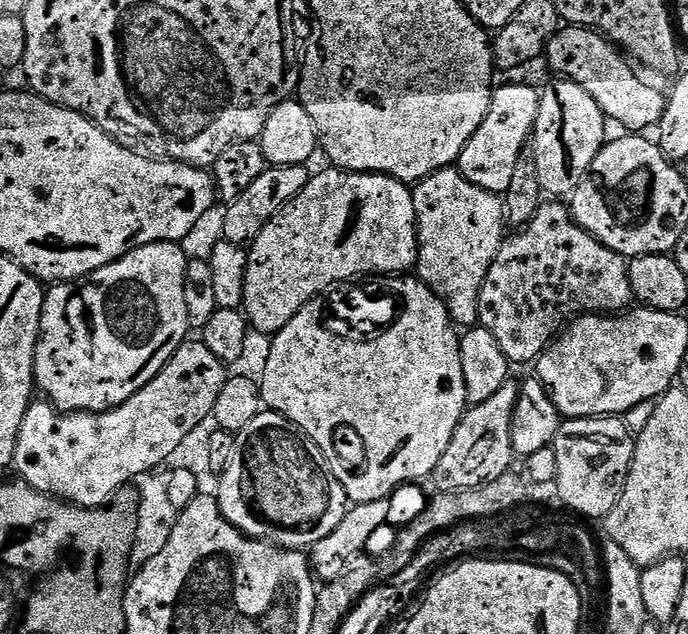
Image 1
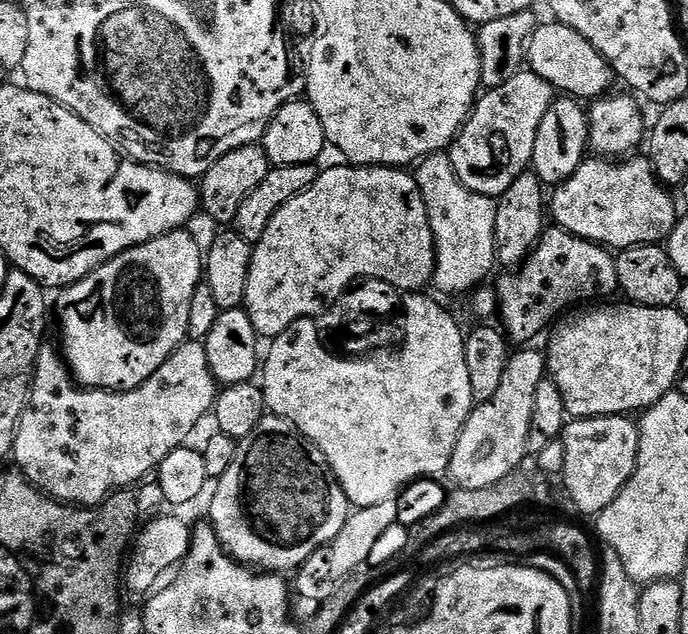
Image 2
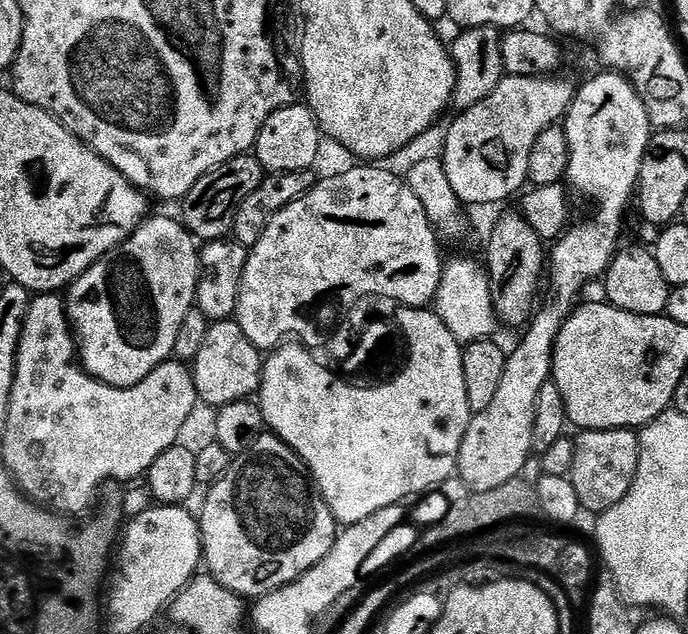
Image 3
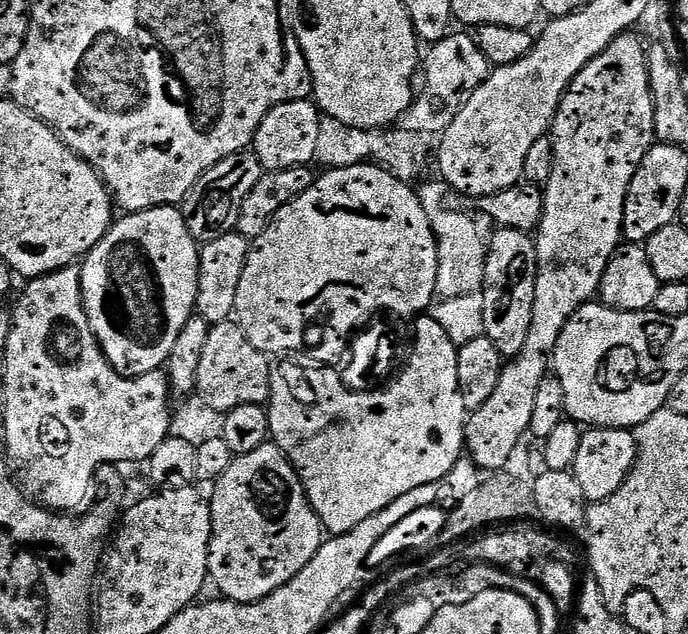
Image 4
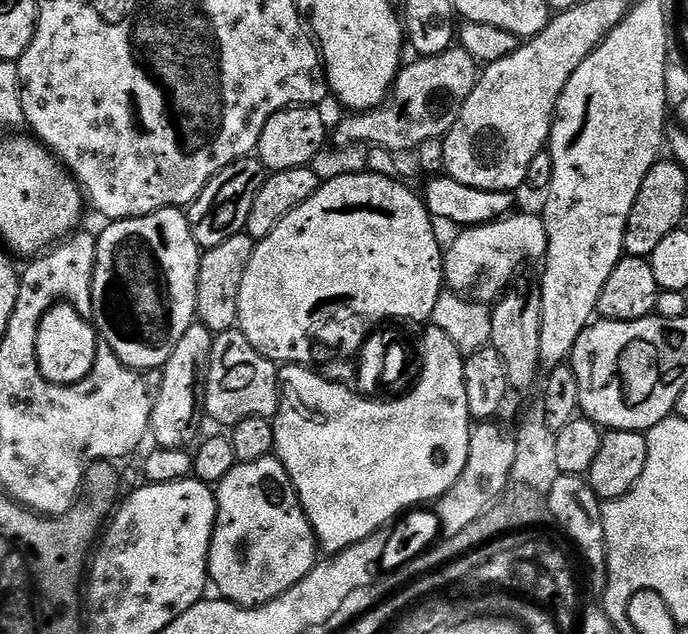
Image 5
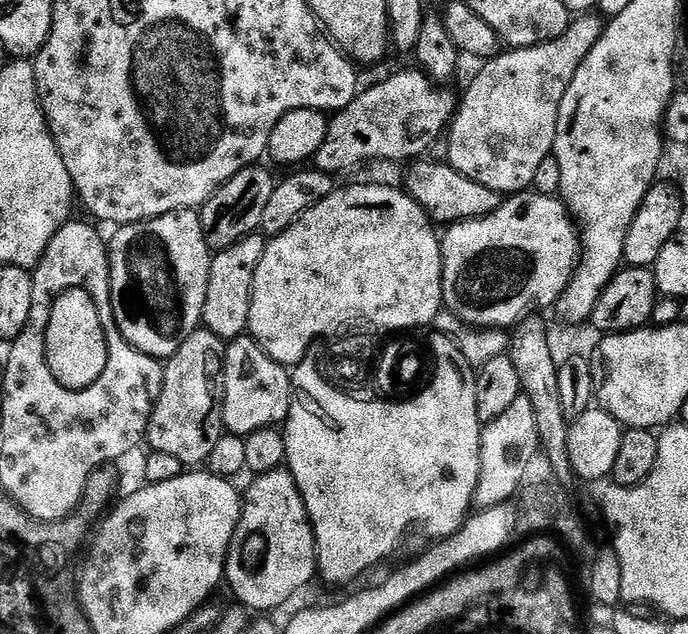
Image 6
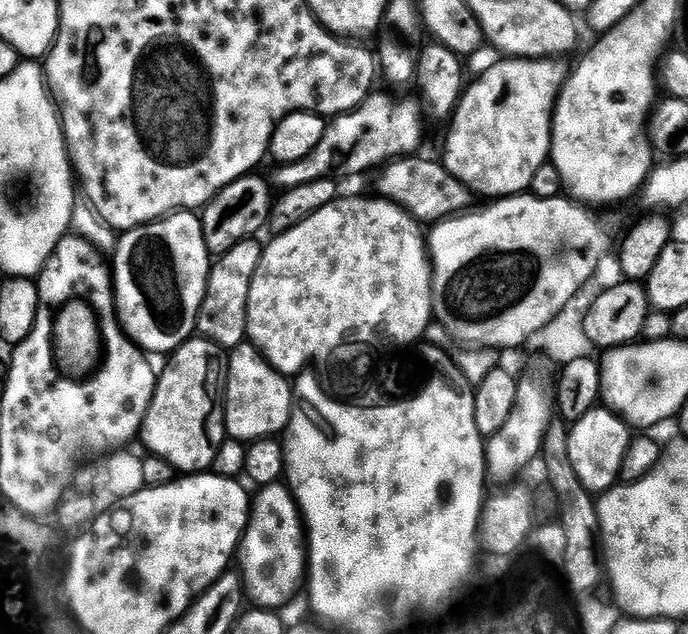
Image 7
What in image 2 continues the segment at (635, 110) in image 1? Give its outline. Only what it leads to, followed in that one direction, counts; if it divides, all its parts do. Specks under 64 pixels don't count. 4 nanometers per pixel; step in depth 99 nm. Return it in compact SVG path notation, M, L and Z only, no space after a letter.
M559 22L541 23L533 38L529 41L526 64L538 78L542 78L557 93L565 97L573 97L581 102L595 102L609 91L614 73L611 66L602 58L600 52L594 50L589 40L580 40L577 48L572 48L574 34L570 26Z

